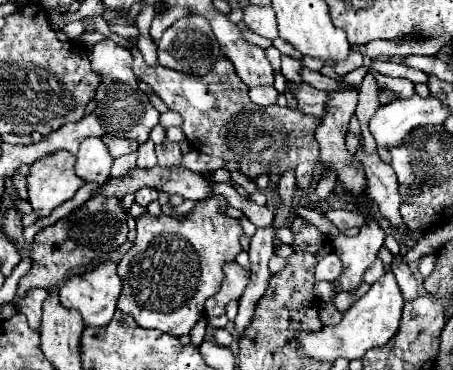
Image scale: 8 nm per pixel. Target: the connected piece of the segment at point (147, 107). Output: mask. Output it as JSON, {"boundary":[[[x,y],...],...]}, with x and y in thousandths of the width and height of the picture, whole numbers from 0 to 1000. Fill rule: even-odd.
{"boundary":[[[247,105],[221,111],[199,132],[194,149],[203,170],[203,192],[216,192],[221,203],[221,235],[212,241],[208,273],[212,273],[212,316],[221,322],[230,354],[238,370],[260,370],[260,376],[291,376],[300,386],[327,381],[327,365],[340,338],[349,338],[353,305],[344,289],[331,278],[327,257],[305,241],[305,214],[291,197],[291,143],[287,132],[274,132],[256,122]]]}

